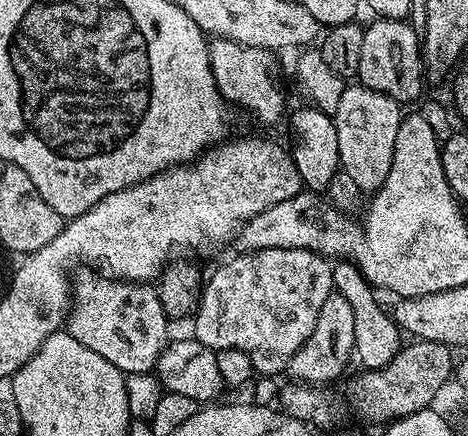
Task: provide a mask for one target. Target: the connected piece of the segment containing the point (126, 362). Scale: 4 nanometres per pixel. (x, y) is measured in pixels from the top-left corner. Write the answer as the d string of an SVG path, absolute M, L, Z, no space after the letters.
M81 265L71 275L71 306L67 330L79 345L87 345L99 353L103 361L111 361L115 369L126 375L150 373L170 342L170 316L165 314L157 296L156 286L114 279L100 271Z

